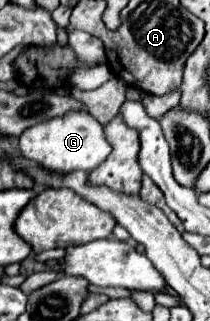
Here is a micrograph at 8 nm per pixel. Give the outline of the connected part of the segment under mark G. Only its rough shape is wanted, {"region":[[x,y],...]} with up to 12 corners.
{"region":[[69,112],[27,128],[19,150],[49,170],[93,170],[111,152],[103,126]]}

